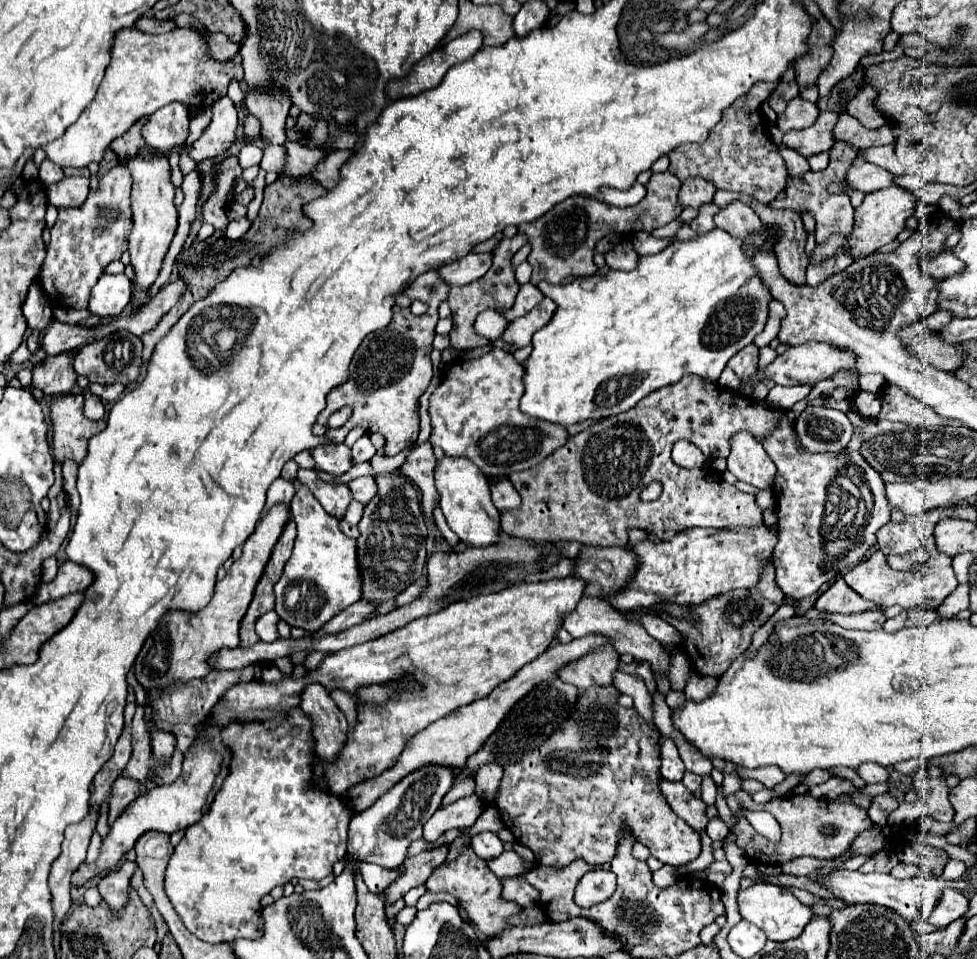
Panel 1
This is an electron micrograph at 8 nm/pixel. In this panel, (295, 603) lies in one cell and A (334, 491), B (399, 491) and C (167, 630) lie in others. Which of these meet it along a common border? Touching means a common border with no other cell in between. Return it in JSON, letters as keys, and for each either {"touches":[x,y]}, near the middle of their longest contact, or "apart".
{"A":{"touches":[320,503]},"B":{"touches":[359,569]},"C":{"touches":[291,510]}}

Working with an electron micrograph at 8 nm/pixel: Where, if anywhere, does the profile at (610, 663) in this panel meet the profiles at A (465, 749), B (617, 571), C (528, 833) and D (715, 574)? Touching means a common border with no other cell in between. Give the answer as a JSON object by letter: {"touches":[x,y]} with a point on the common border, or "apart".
{"A":{"touches":[580,657]},"B":"apart","C":{"touches":[595,686]},"D":"apart"}

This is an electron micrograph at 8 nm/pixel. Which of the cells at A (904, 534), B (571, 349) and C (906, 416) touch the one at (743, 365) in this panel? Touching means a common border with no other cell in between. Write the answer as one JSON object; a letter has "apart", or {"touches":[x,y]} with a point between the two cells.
{"A":"apart","B":{"touches":[739,351]},"C":"apart"}

